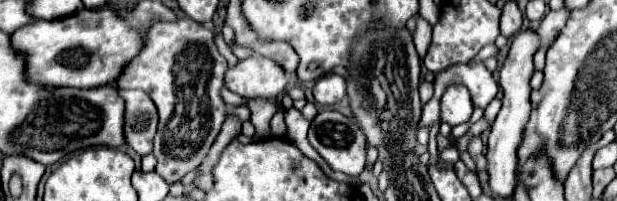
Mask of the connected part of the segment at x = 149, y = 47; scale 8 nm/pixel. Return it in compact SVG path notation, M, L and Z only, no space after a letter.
M188 17L176 21L158 19L146 31L142 51L116 79L118 89L140 89L148 93L158 107L160 123L152 153L158 161L156 173L162 175L166 183L176 183L194 171L214 143L226 117L226 105L220 97L226 69L226 59L218 53L212 31Z

